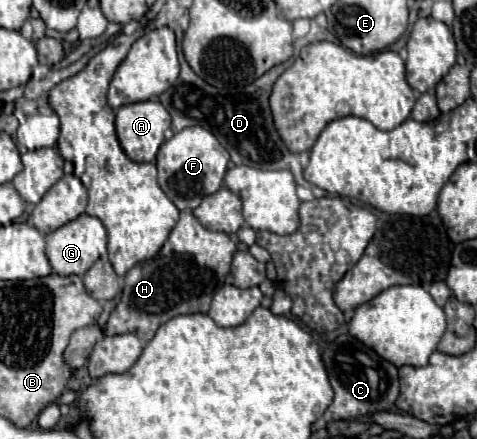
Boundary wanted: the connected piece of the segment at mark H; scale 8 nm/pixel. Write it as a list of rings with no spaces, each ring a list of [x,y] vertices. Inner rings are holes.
[[[190,210],[180,212],[178,224],[172,228],[166,244],[156,258],[136,264],[124,278],[124,290],[118,306],[110,314],[106,334],[132,332],[148,342],[160,324],[178,314],[208,312],[212,296],[226,282],[236,244],[224,232],[212,232],[198,224]]]

